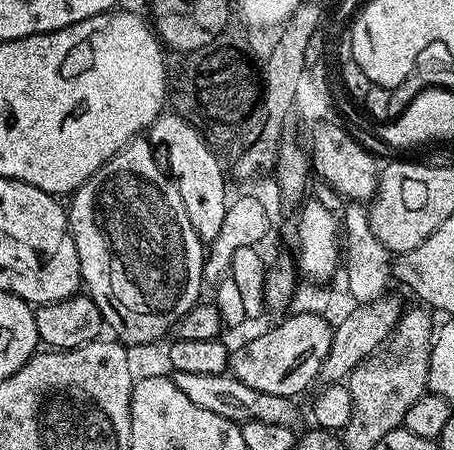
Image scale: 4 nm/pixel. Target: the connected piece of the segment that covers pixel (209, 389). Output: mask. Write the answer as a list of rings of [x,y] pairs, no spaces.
[[[173,371],[171,378],[173,383],[179,389],[183,389],[183,393],[187,393],[187,398],[194,405],[200,405],[203,409],[208,409],[210,413],[219,413],[219,417],[227,417],[235,424],[249,423],[253,419],[255,421],[263,421],[267,425],[283,425],[284,427],[296,428],[297,424],[297,407],[293,399],[287,397],[275,397],[275,393],[259,393],[259,389],[251,389],[251,385],[243,385],[243,381],[239,381],[232,375],[226,373],[183,373],[182,371]]]

